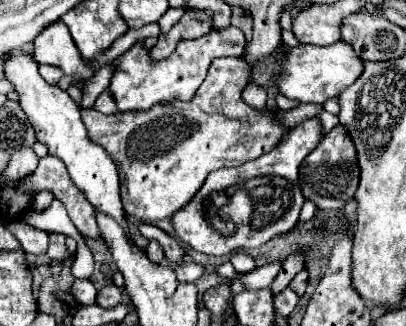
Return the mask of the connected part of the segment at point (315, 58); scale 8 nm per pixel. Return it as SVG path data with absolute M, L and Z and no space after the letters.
M336 42L332 46L280 46L274 50L276 58L276 76L272 78L280 94L310 104L324 104L330 98L336 98L342 90L354 84L364 70L362 60L354 54L352 46L346 42Z

